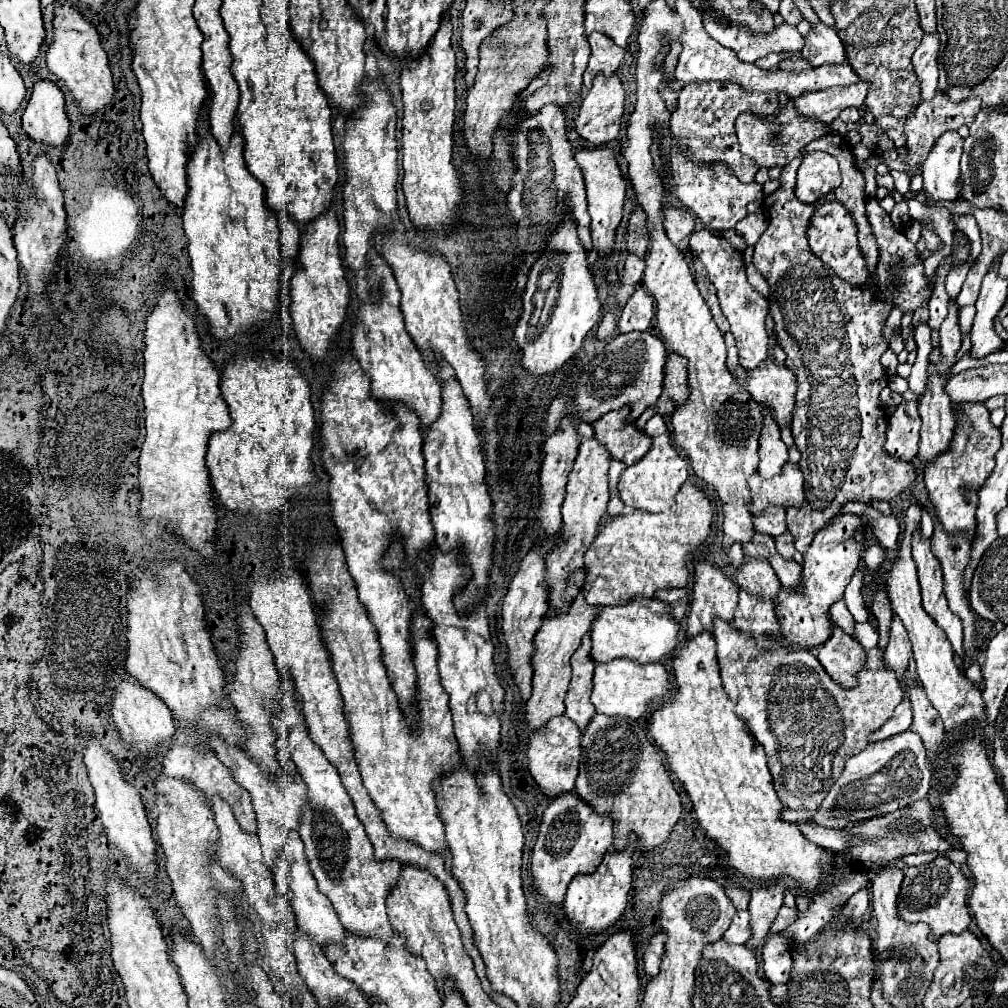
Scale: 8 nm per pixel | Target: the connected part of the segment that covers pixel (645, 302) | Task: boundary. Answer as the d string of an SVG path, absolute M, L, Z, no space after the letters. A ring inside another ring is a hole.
M639 286L633 296L627 300L625 308L621 310L619 318L619 332L631 332L631 330L647 330L653 320L653 298L651 294Z

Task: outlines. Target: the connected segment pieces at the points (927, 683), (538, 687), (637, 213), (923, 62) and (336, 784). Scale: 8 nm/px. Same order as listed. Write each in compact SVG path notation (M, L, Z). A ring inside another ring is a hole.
M917 504L909 506L905 512L905 518L907 518L905 520L907 528L905 528L905 534L901 540L901 550L897 554L895 564L891 566L889 580L887 580L891 606L893 606L895 614L899 614L899 618L903 620L907 632L909 632L913 652L915 652L915 662L917 662L917 674L921 676L921 682L925 686L925 694L931 700L933 708L939 712L939 718L943 720L945 730L953 732L955 726L961 726L967 720L979 722L985 720L983 698L981 698L981 692L973 686L973 682L967 680L965 674L961 674L961 670L957 668L957 664L953 660L953 648L947 642L947 638L943 638L943 630L939 630L939 626L935 626L935 622L931 622L931 616L921 606L917 566L911 558L911 532L915 530L915 526L921 520L921 506L917 506Z
M575 570L575 574L571 574L571 584L575 584L579 588L577 596L571 600L567 614L545 614L545 620L541 624L541 628L537 630L537 634L533 636L533 692L531 698L527 700L527 720L529 720L529 730L535 730L539 726L543 726L551 716L563 714L565 712L565 694L567 694L567 686L571 680L571 666L569 666L569 658L573 656L573 652L579 648L583 634L591 628L591 622L595 620L597 614L597 606L591 606L585 602L583 598L583 582L585 582L587 570Z
M637 206L631 216L629 216L629 224L627 224L627 248L629 252L637 254L637 256L645 256L649 246L647 240L647 226L645 226L645 212L641 206Z
M931 32L931 34L923 36L919 48L913 54L913 68L921 80L921 98L923 100L931 100L933 94L937 92L939 48L941 48L939 32Z
M293 700L279 704L281 716L275 718L275 728L279 738L275 746L279 754L291 754L293 762L311 788L311 802L303 812L303 824L299 828L301 840L305 844L305 854L311 864L311 872L319 884L319 890L331 900L339 914L339 920L347 932L357 938L379 938L391 940L393 928L387 920L387 898L399 882L401 864L395 860L379 862L373 856L373 844L367 838L363 824L359 822L353 802L341 784L335 766L325 758L325 754L309 740L307 726L299 718ZM311 746L311 748L305 748Z

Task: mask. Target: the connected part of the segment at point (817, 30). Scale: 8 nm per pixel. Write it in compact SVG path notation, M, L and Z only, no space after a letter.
M825 24L813 26L813 30L805 36L805 46L801 50L803 58L813 66L821 64L845 64L847 52L843 50L843 42L837 32Z

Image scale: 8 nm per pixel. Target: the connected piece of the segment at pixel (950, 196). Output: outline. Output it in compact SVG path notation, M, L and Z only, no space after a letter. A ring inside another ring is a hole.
M951 130L935 142L935 148L927 154L923 162L923 190L931 200L955 200L957 178L959 178L959 160L963 154L961 136Z

